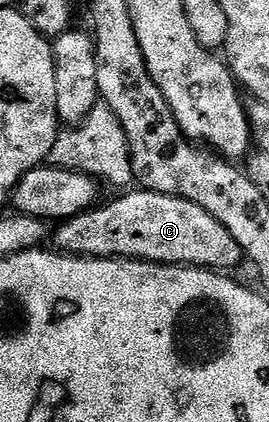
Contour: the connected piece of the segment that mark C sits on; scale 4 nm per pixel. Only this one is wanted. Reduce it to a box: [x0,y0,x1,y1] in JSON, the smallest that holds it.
[54,189,245,271]

